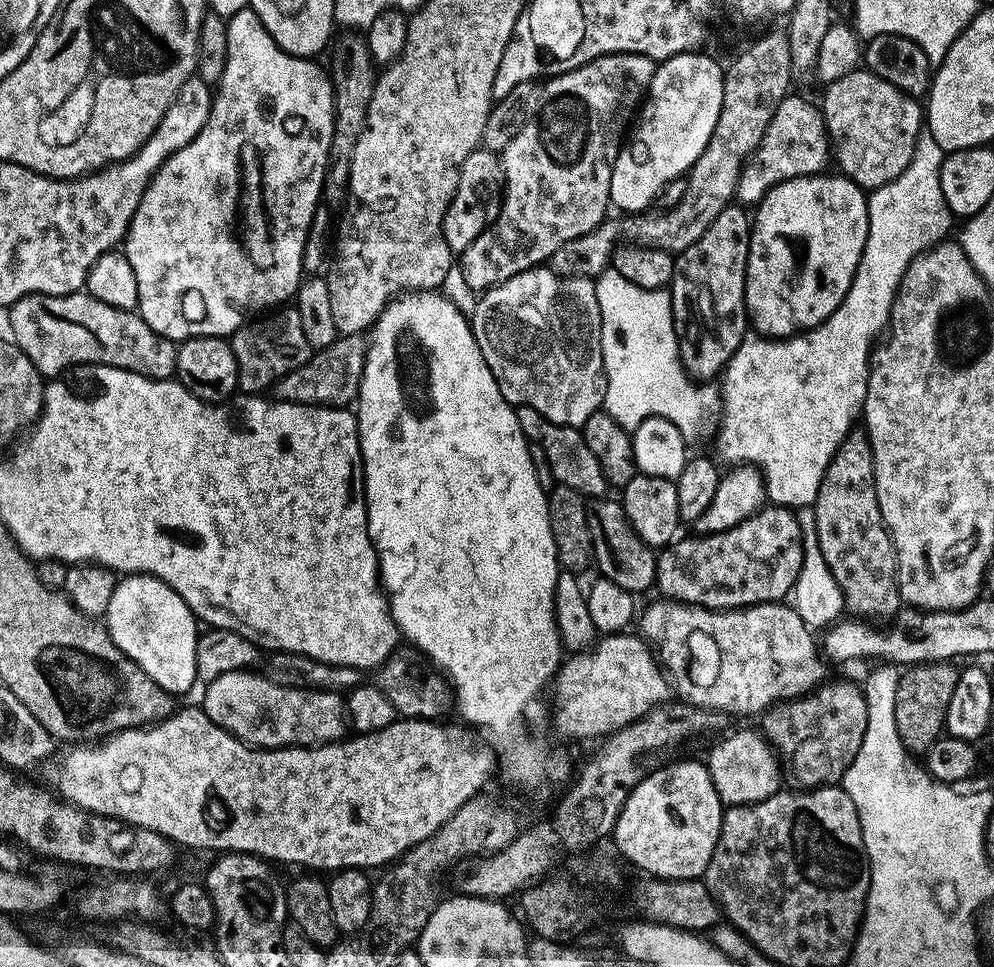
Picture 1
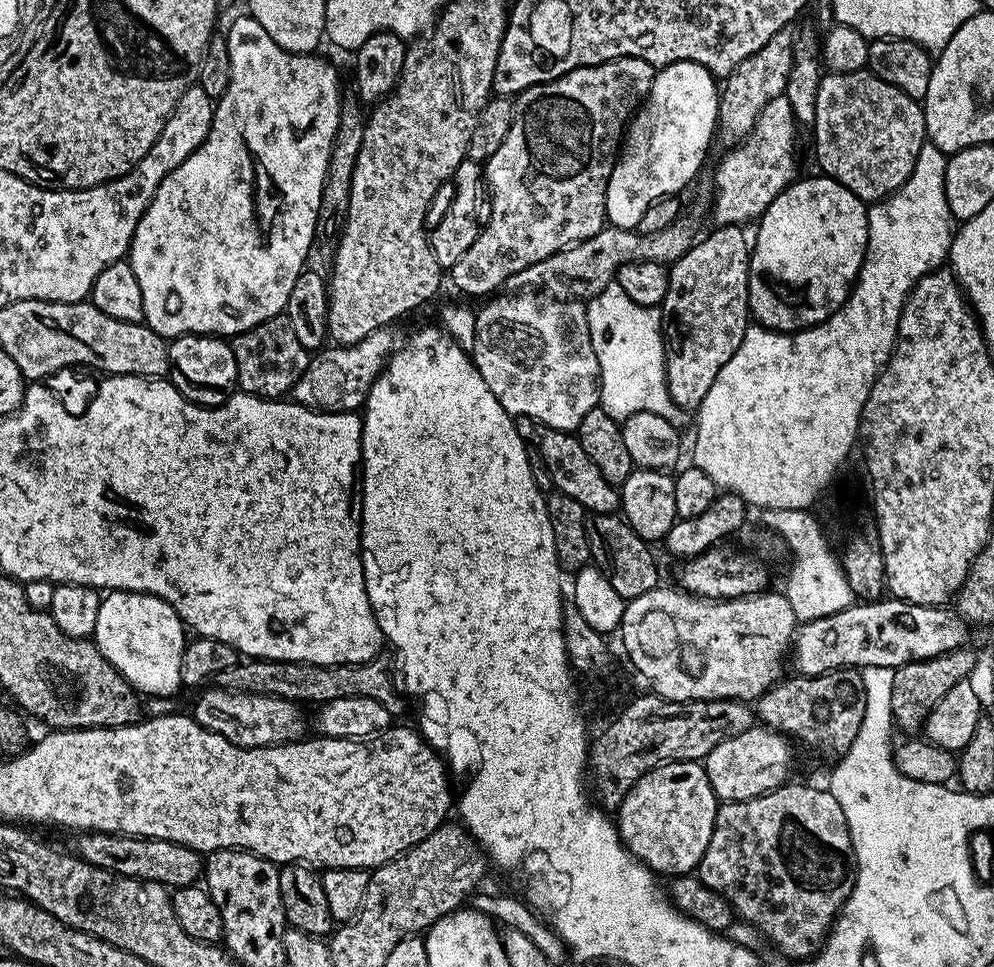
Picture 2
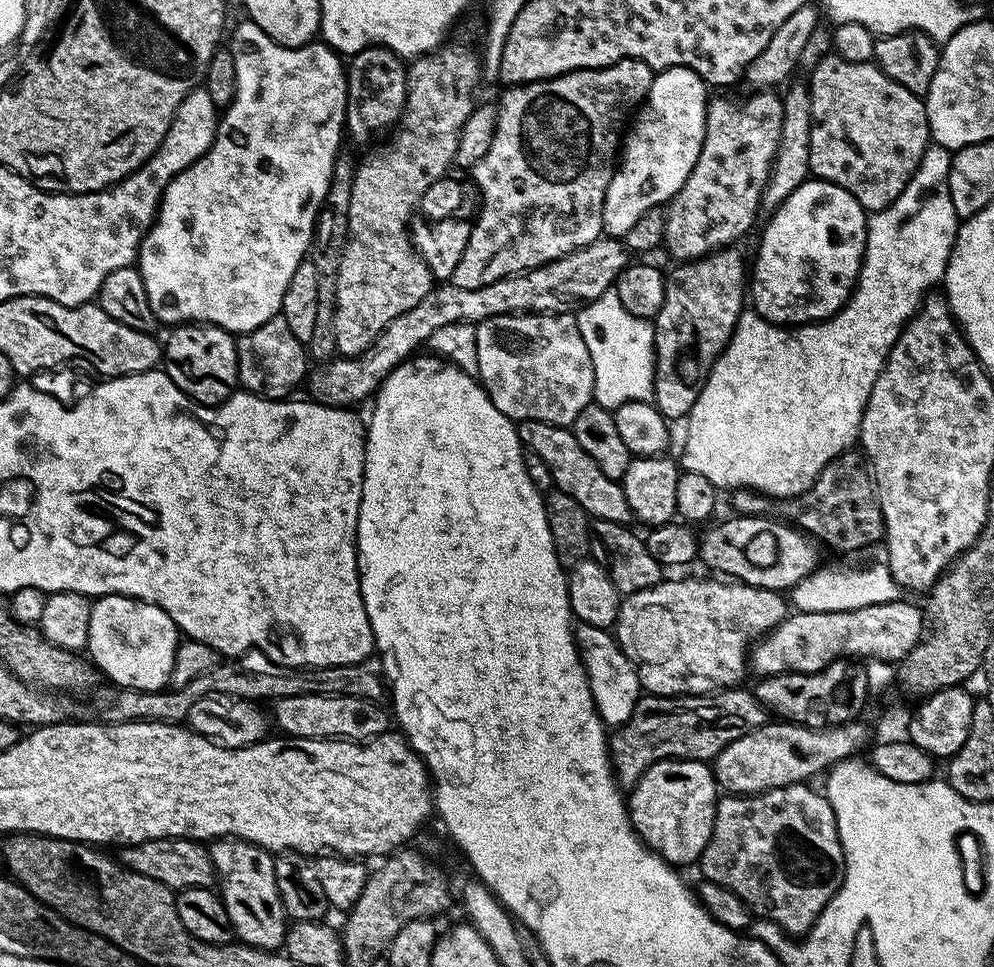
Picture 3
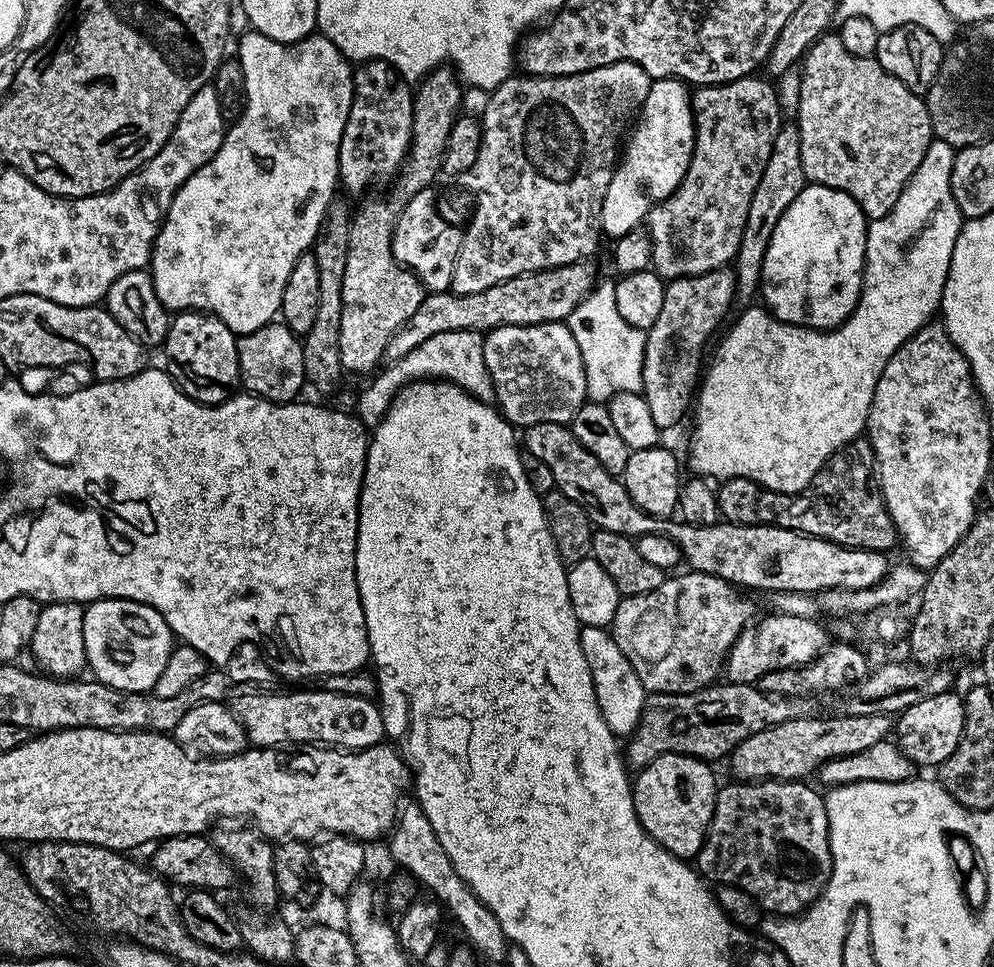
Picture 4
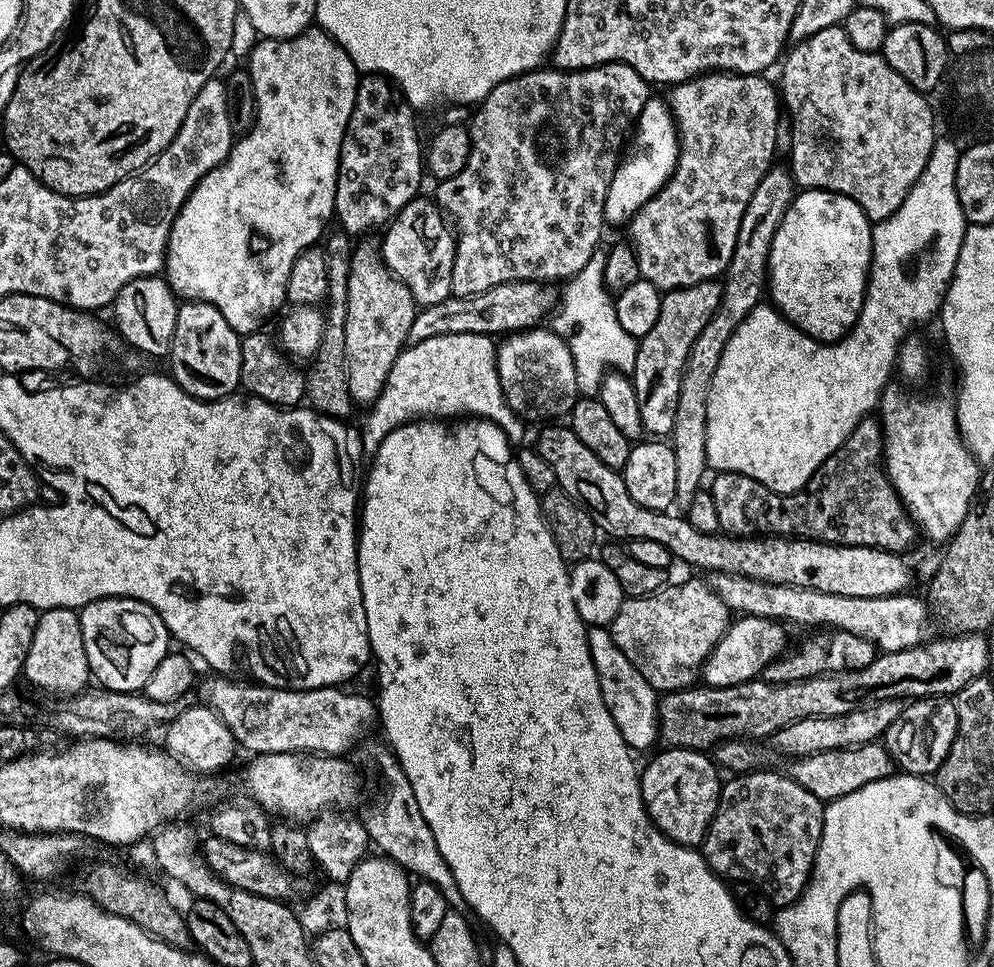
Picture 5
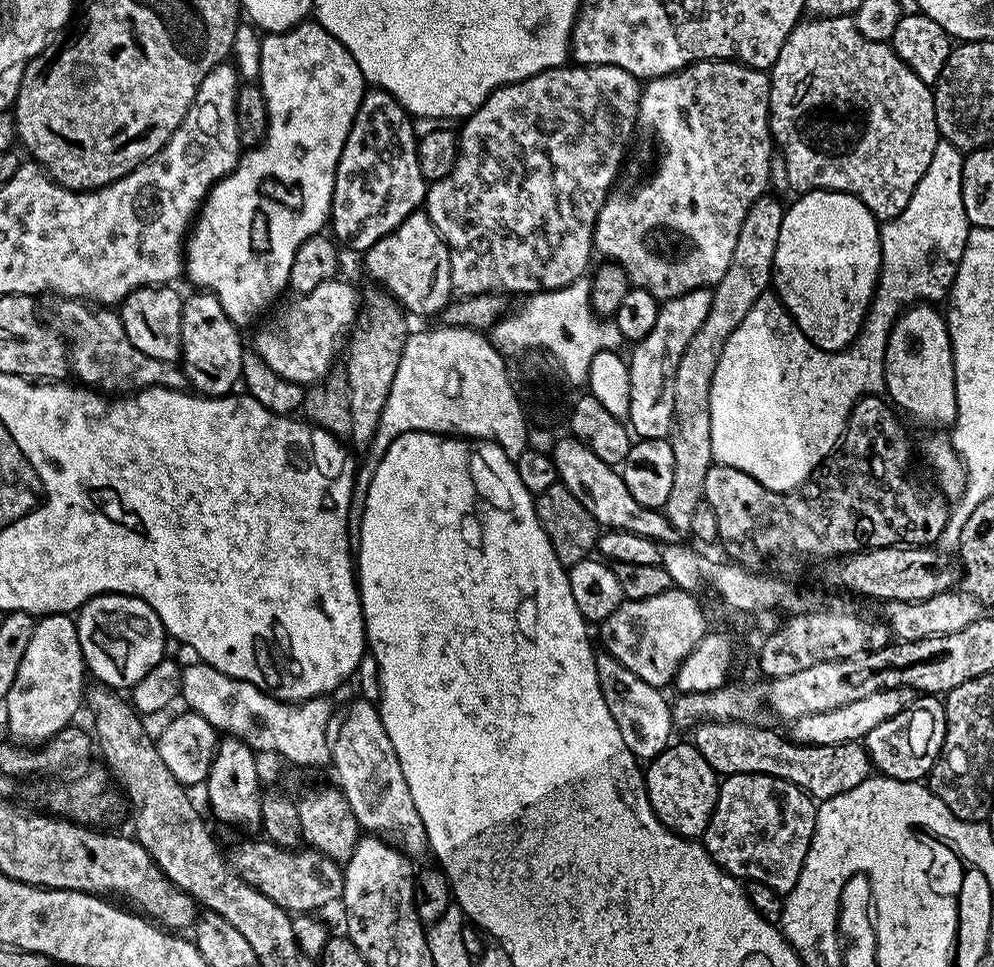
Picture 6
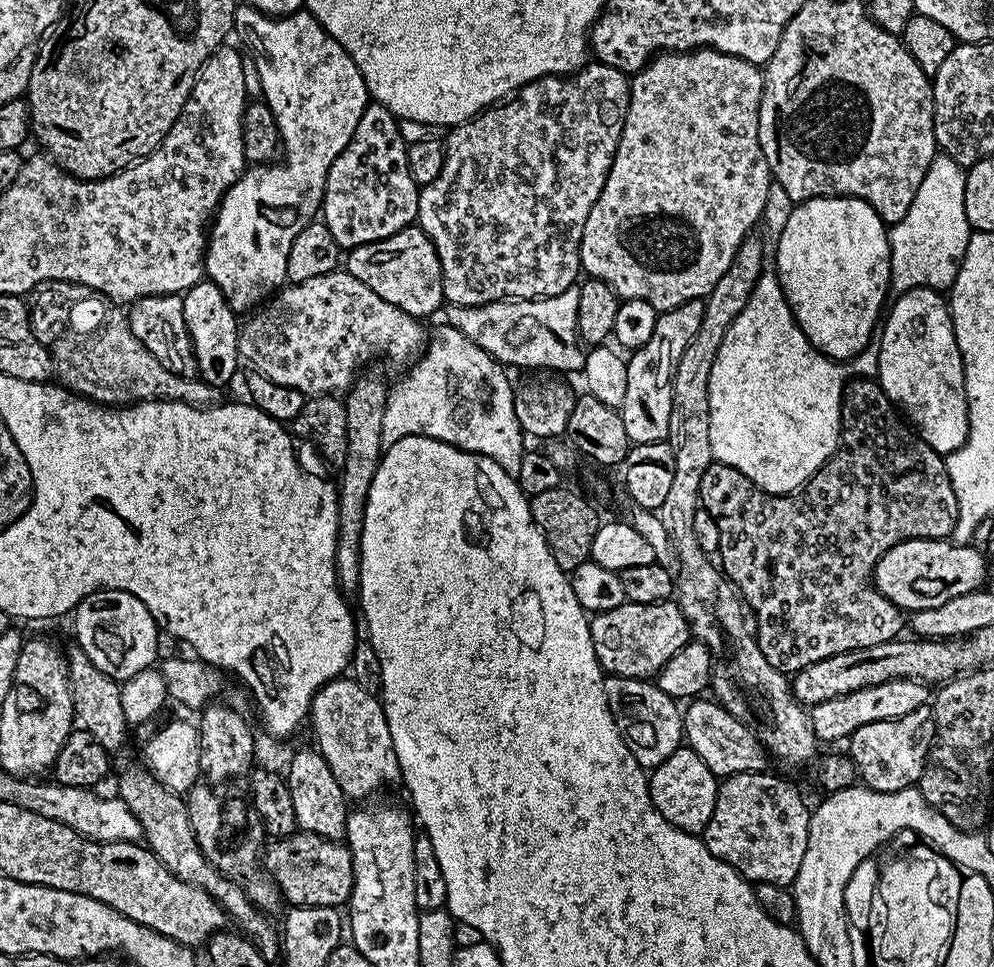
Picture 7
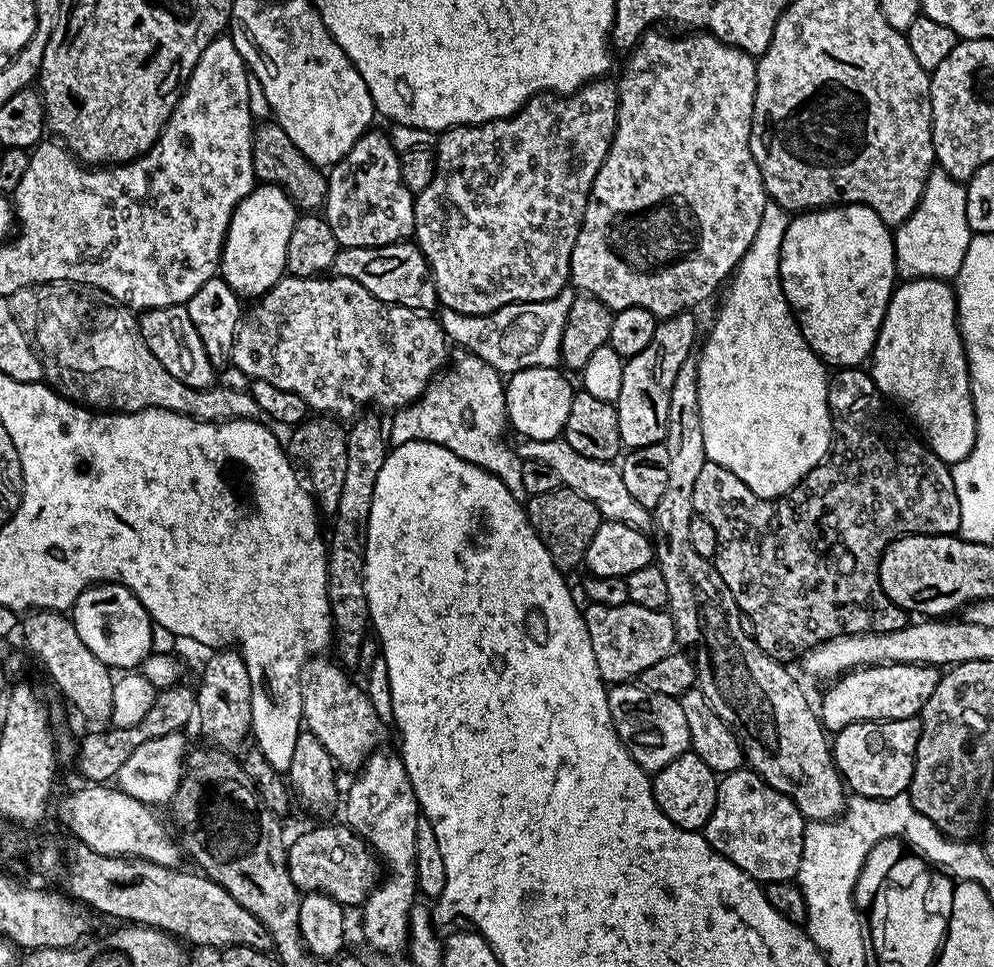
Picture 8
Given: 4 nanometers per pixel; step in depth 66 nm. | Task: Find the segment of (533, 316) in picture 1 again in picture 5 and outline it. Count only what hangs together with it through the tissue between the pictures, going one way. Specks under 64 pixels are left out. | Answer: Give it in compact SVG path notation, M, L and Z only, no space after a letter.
M544 326L514 332L501 340L496 349L498 378L511 411L528 420L544 420L540 422L567 417L578 399L578 389L577 357L572 356L566 340Z

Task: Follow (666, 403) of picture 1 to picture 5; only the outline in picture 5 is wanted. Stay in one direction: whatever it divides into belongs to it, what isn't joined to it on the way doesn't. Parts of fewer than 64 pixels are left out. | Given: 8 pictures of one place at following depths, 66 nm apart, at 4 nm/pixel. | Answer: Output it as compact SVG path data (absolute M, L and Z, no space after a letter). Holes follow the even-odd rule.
M598 246L590 256L589 262L586 262L586 266L567 281L567 294L564 295L563 293L561 295L561 307L553 315L553 318L555 318L552 324L550 323L551 329L566 340L572 356L577 357L576 387L584 394L599 393L600 382L609 370L615 370L620 374L628 374L631 373L632 367L636 364L637 337L626 334L626 330L622 330L622 326L618 323L613 293L604 284L603 276L608 251L607 247ZM572 295L574 295L576 316L580 319L580 324L585 332L586 352L583 355L580 353L579 338L572 336L570 329L564 328L564 319L567 318L568 312L563 306L566 308L571 306Z

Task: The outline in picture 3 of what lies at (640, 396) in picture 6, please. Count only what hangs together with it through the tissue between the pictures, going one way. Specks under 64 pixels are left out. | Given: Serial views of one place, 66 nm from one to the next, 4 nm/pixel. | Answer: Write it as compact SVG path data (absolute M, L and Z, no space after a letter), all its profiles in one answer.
M729 246L726 248L719 248L716 252L711 252L709 256L703 256L700 260L690 260L687 262L680 262L675 265L676 269L671 273L667 273L664 281L664 301L662 302L662 310L658 310L658 314L654 317L654 327L656 330L656 377L654 378L654 390L652 395L656 409L663 414L664 419L669 422L675 420L683 421L691 412L694 402L698 398L698 394L702 390L702 386L708 380L710 370L714 366L714 362L724 352L724 348L730 342L730 338L736 329L736 323L740 317L740 313L746 308L746 260L740 257L739 247Z

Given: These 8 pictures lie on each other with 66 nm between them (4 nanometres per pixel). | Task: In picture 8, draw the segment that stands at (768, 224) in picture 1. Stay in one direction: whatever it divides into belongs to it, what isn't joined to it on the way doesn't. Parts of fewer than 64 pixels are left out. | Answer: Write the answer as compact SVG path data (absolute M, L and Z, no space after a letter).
M841 204L831 208L818 208L793 215L789 219L780 246L780 285L784 291L784 297L787 298L788 304L792 307L792 315L796 317L796 323L800 325L806 342L814 349L816 355L824 361L825 365L831 366L836 370L855 368L863 365L871 357L872 348L876 344L880 327L884 321L884 315L888 309L888 303L897 283L898 273L896 271L896 251L894 250L893 233L890 231L889 225L882 222L880 215L867 208L865 204Z

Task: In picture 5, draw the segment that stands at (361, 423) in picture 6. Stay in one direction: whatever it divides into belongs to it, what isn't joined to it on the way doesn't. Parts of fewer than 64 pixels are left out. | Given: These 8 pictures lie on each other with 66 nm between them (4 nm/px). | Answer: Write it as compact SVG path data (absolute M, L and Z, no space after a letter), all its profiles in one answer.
M374 243L355 245L348 279L346 306L346 362L348 385L357 405L371 406L383 392L391 367L406 347L418 305L410 290L384 264Z

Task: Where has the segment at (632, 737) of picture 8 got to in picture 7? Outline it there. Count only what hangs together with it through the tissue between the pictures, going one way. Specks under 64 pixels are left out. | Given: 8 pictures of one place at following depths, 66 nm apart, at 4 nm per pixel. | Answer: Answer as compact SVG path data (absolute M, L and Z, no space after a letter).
M608 674L604 677L604 697L620 736L641 768L651 770L658 767L663 760L670 758L670 754L674 754L676 748L681 747L684 740L681 709L677 701L657 688L655 683Z

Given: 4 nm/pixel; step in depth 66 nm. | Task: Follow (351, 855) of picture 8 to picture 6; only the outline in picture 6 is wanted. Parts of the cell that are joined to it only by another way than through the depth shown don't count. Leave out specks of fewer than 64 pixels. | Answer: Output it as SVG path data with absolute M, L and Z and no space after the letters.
M246 838L242 844L236 844L226 860L236 876L260 891L289 914L314 914L318 908L324 908L341 899L344 894L344 869L339 863L326 858L321 852L315 852L307 846L299 850L280 848L263 838Z

